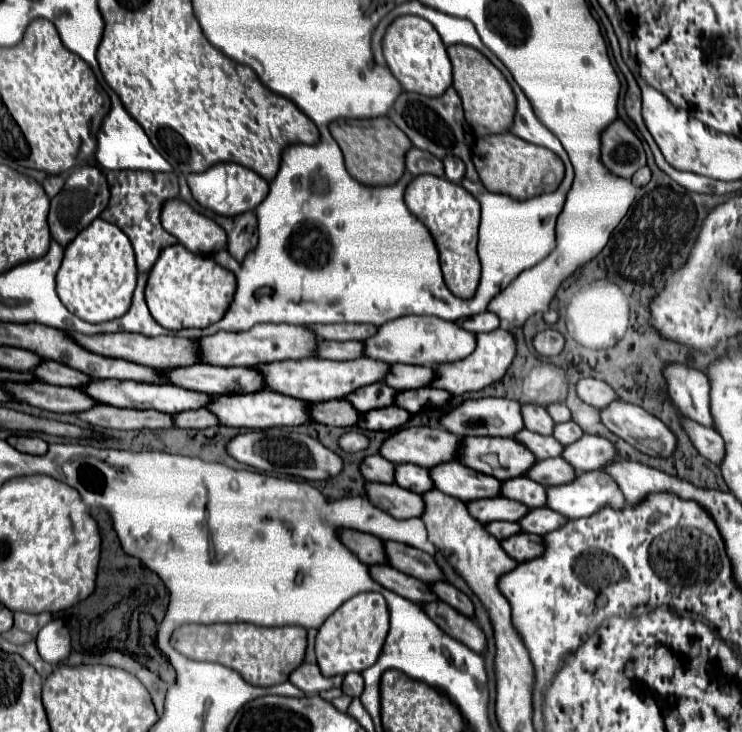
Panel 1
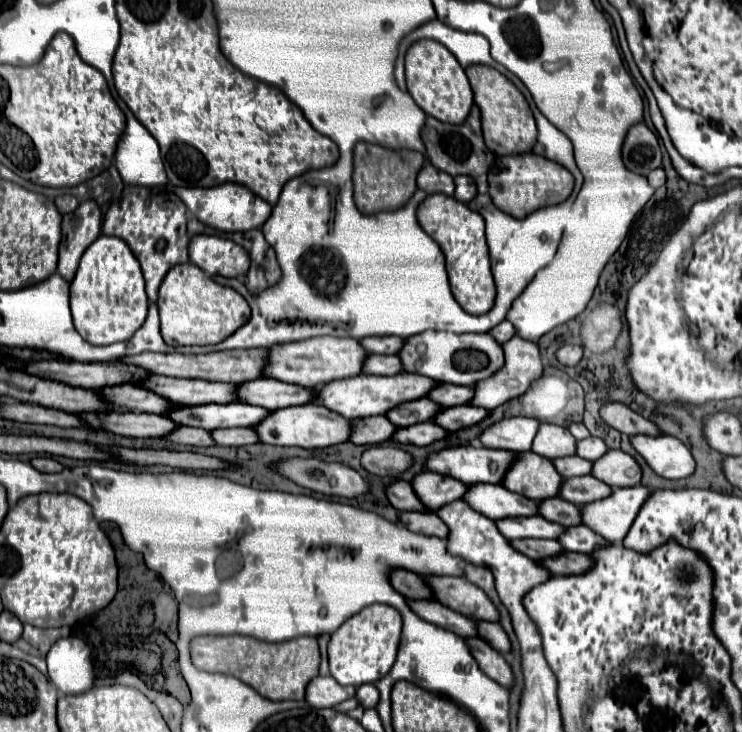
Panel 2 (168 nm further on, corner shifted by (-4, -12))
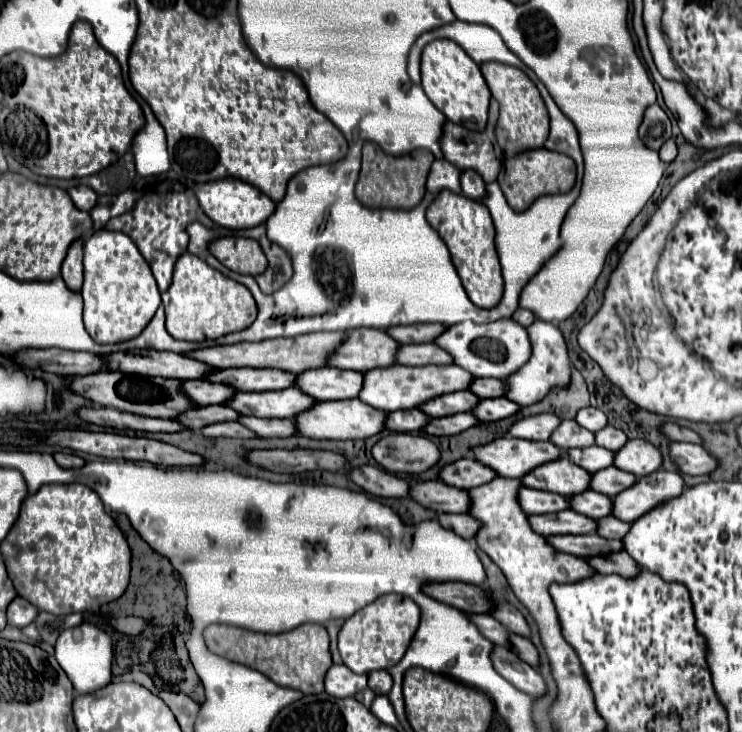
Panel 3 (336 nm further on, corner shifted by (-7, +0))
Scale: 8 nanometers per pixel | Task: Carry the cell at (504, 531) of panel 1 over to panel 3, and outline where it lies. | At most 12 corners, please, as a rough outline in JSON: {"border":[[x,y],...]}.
{"border":[[596,534],[546,536],[548,544],[574,556],[620,550],[620,542]]}

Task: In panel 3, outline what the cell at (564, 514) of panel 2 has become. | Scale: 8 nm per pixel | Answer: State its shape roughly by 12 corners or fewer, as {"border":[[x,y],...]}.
{"border":[[594,490],[572,496],[572,510],[594,520],[608,516],[612,498]]}

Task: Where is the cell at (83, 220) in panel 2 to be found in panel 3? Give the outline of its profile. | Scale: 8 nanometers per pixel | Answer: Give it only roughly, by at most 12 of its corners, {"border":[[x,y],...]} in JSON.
{"border":[[86,238],[72,242],[62,278],[76,292],[82,286],[82,248]]}

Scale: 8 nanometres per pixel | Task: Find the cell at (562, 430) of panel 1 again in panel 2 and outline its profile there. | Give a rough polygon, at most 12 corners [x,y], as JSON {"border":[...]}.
{"border":[[597,436],[579,440],[577,454],[591,462],[605,456],[607,444]]}

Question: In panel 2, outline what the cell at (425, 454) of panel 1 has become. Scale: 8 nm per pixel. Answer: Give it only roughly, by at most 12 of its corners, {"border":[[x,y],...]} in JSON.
{"border":[[457,446],[427,468],[467,484],[501,484],[517,456]]}

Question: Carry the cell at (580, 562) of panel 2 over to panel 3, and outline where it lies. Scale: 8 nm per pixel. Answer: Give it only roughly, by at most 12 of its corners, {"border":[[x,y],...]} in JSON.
{"border":[[628,552],[584,558],[600,574],[632,578],[638,570]]}

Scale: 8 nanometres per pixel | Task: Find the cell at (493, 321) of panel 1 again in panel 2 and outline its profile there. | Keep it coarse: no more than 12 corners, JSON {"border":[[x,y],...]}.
{"border":[[501,322],[493,332],[499,344],[511,340],[517,330],[511,322]]}

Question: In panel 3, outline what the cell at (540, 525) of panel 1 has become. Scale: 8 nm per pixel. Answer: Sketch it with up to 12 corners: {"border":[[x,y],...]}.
{"border":[[614,516],[596,522],[596,534],[606,540],[622,540],[630,524]]}

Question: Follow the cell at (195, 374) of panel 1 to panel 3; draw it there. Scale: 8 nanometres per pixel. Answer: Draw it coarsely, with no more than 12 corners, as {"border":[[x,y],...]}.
{"border":[[316,368],[294,388],[316,400],[356,398],[362,374]]}

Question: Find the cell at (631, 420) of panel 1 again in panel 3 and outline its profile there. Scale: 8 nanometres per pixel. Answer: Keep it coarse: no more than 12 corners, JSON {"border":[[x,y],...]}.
{"border":[[670,442],[684,474],[710,474],[716,460],[700,444]]}

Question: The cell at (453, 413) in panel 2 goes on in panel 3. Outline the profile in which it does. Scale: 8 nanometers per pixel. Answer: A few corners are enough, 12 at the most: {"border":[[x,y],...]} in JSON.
{"border":[[500,396],[478,400],[472,414],[480,422],[508,418],[518,410]]}

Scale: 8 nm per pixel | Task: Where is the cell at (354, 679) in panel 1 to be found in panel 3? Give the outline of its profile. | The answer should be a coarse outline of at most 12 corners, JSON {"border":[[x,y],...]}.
{"border":[[368,674],[368,688],[374,694],[388,694],[392,688],[390,674]]}

